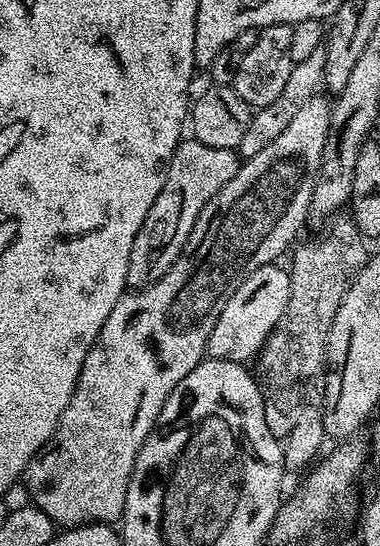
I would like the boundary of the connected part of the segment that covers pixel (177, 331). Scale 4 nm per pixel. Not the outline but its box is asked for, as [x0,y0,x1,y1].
[23,93,331,528]

